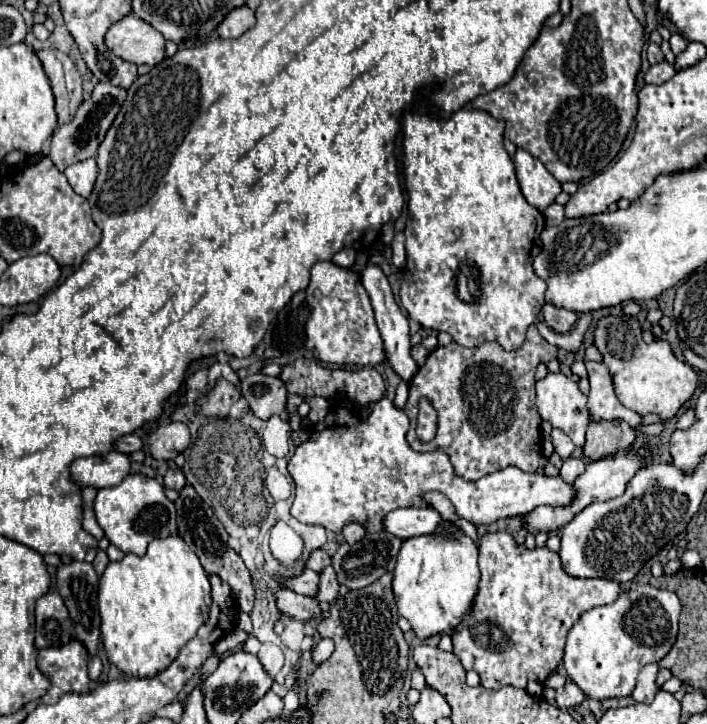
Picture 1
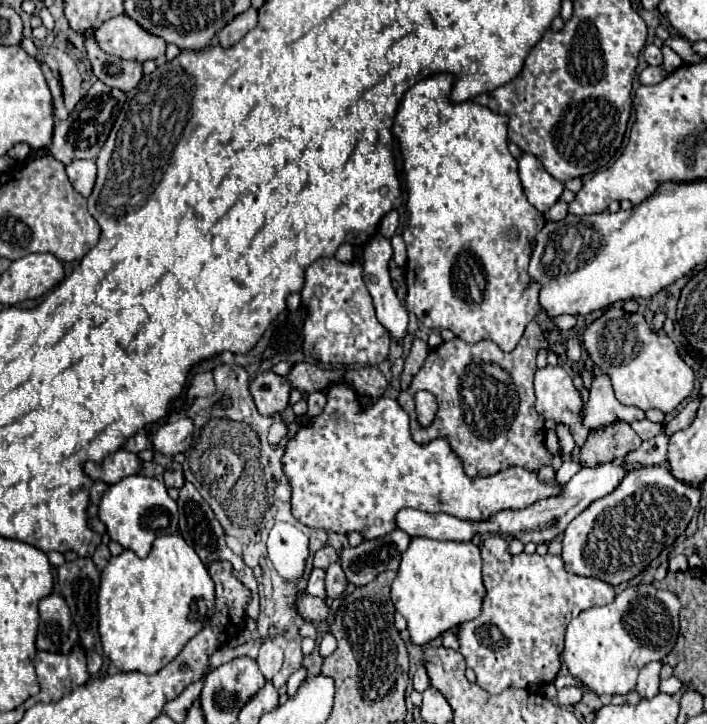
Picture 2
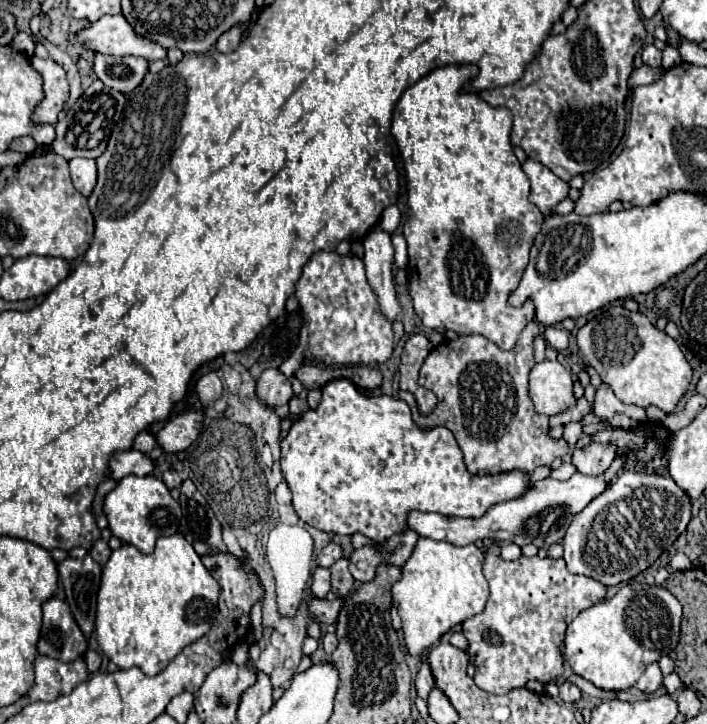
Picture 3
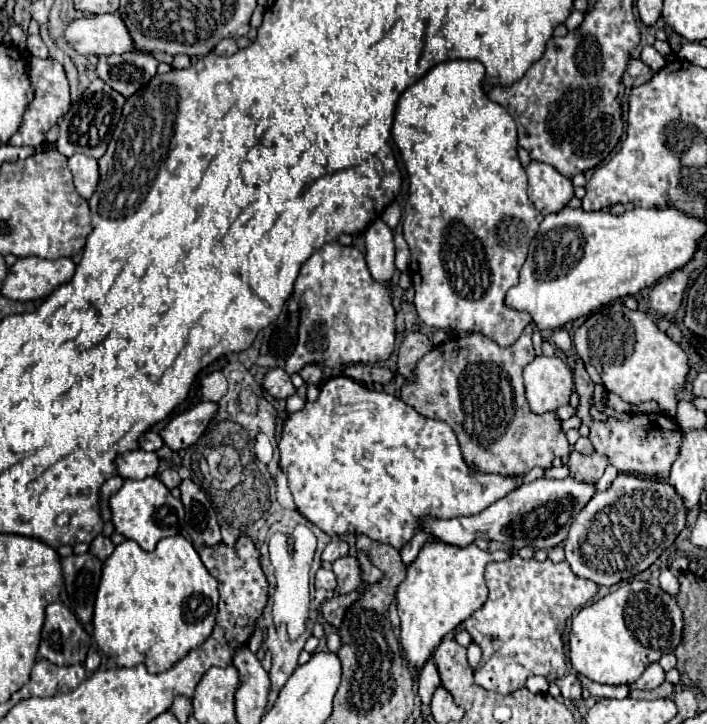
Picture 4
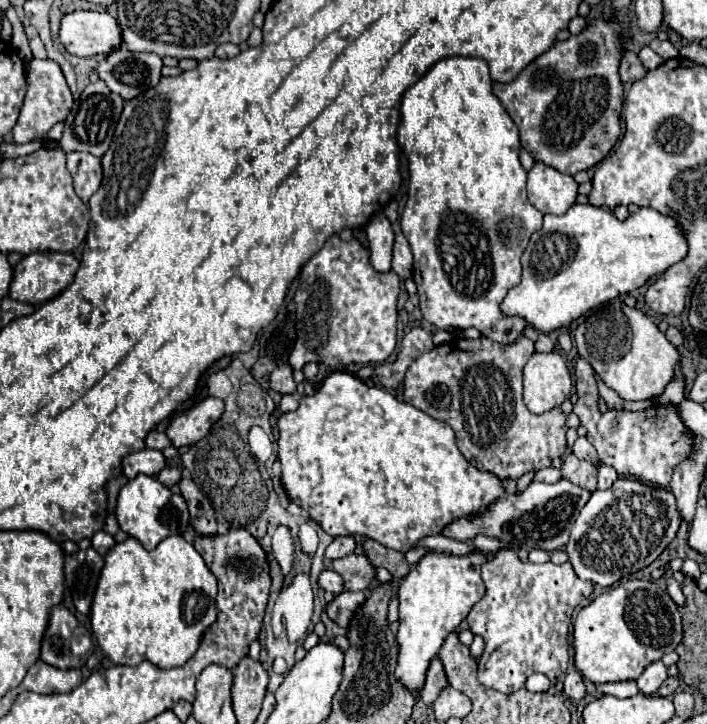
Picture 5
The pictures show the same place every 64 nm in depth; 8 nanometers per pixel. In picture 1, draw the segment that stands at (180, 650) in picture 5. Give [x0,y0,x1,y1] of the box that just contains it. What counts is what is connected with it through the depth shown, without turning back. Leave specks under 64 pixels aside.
[98,536,210,678]

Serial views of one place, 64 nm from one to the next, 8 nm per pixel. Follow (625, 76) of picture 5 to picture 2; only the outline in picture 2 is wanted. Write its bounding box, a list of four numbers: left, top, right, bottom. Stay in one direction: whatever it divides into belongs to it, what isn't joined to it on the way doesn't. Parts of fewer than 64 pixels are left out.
[640,66,668,84]

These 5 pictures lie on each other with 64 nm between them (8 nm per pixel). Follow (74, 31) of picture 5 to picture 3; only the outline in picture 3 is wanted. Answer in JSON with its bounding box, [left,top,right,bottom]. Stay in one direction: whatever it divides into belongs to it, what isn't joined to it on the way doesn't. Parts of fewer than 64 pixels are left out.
[78,14,166,60]

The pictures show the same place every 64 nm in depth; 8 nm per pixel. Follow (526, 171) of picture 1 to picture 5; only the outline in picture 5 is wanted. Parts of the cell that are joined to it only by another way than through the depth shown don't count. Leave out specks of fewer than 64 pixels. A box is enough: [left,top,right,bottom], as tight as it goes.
[528,162,578,214]

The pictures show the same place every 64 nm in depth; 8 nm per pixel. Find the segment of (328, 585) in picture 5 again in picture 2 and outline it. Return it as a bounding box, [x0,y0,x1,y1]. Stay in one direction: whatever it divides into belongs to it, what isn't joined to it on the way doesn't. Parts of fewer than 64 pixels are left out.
[306,568,324,598]

